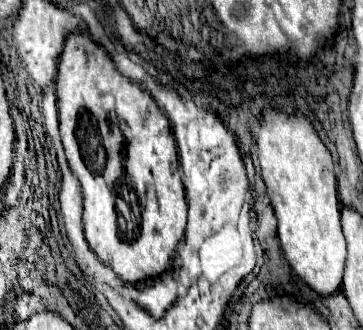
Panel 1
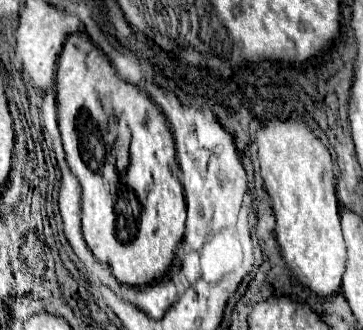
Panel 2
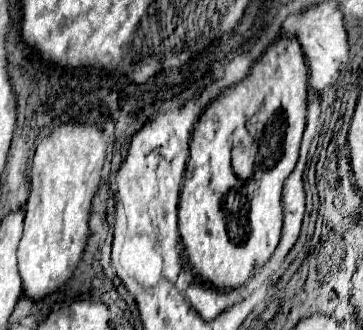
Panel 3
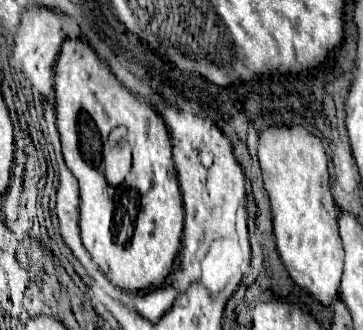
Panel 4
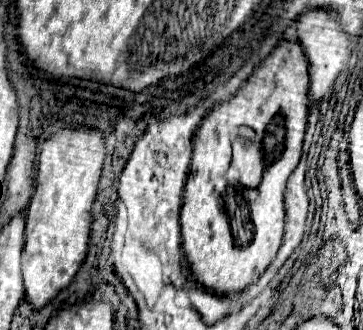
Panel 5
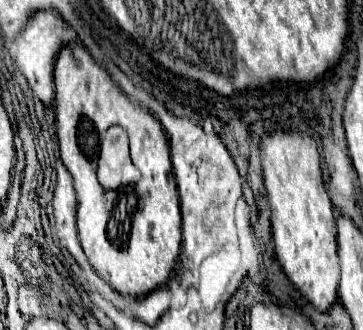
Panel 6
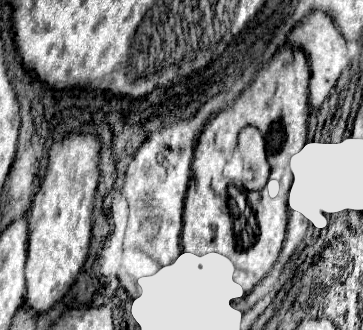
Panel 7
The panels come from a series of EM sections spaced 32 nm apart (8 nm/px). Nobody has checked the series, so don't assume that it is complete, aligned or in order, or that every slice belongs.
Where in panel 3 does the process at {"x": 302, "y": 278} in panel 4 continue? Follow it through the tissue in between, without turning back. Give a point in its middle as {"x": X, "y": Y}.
{"x": 65, "y": 169}

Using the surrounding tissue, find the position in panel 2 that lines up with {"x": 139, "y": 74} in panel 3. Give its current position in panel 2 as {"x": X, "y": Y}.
{"x": 223, "y": 74}

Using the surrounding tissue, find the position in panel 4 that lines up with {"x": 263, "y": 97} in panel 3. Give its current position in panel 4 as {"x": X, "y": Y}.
{"x": 99, "y": 97}

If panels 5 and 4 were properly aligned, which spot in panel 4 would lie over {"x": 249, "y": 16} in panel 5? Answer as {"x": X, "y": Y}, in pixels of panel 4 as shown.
{"x": 113, "y": 16}

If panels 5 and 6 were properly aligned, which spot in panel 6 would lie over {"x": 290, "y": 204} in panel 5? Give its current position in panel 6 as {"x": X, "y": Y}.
{"x": 72, "y": 204}

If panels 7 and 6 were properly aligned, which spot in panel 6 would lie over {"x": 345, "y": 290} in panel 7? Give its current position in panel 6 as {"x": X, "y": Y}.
{"x": 17, "y": 290}

